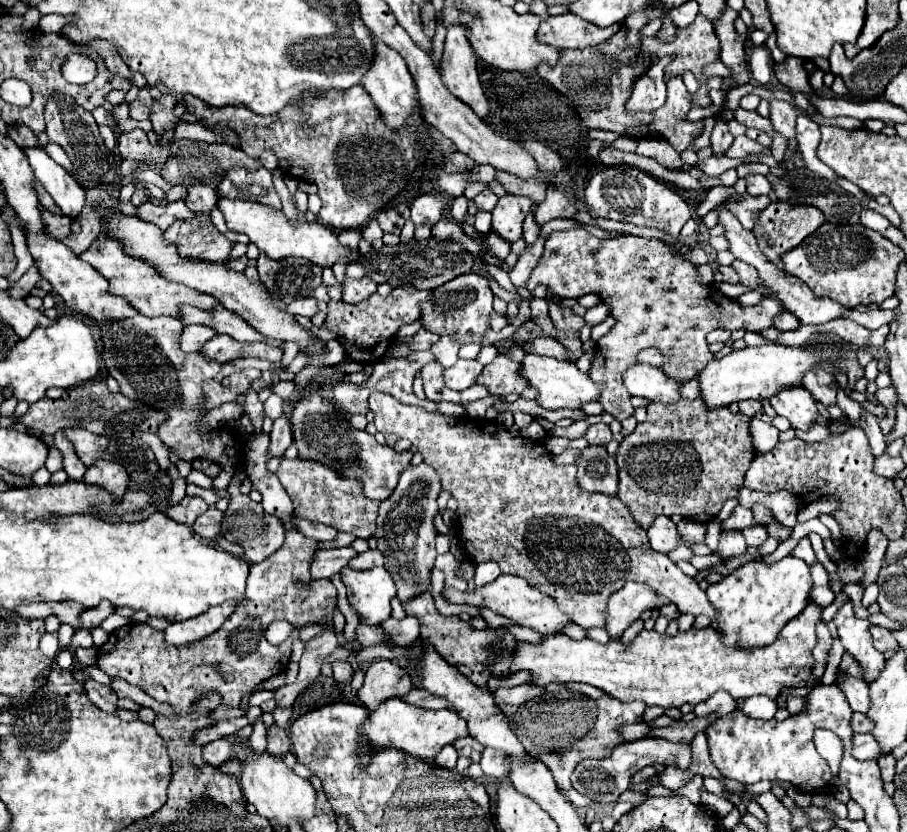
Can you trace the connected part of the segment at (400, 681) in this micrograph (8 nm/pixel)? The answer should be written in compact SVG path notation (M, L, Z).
M375 660L367 672L357 698L367 710L375 710L387 698L403 698L413 688L405 668L393 660Z

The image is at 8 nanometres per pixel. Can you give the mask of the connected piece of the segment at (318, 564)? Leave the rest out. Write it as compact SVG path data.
M351 546L333 548L333 550L317 550L311 562L311 578L313 580L331 578L333 574L341 572L341 568L345 568L353 556L357 556L357 552Z

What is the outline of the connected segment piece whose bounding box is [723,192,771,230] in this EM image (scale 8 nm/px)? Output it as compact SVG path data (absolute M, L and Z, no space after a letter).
M731 194L729 198L725 198L723 206L737 216L737 220L741 220L745 230L751 230L759 212L769 204L769 196L751 196L751 194Z

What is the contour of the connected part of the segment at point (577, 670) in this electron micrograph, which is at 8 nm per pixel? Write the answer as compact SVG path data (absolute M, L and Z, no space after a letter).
M807 604L805 612L801 612L797 618L789 620L789 624L783 626L777 640L763 648L751 648L751 650L733 650L721 644L719 632L711 626L695 630L689 628L687 632L679 632L677 636L661 636L655 630L641 630L631 644L609 640L607 644L599 644L593 640L571 640L563 632L547 634L543 636L541 644L529 644L517 640L517 648L513 652L513 666L509 668L511 674L519 670L531 672L529 684L549 684L549 682L585 682L591 686L601 688L609 696L631 702L631 700L643 700L647 706L683 706L683 704L699 704L707 700L713 692L725 690L735 700L745 700L755 694L765 694L769 698L777 698L779 690L783 686L809 686L813 688L817 682L813 678L813 646L817 644L815 626L821 620L821 608L817 604Z

